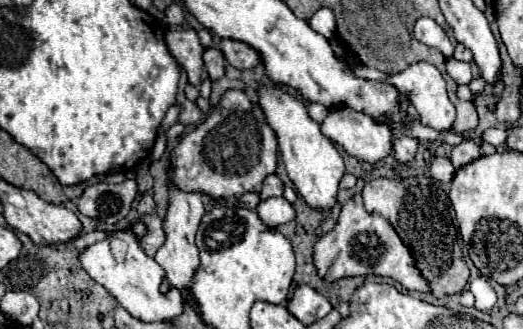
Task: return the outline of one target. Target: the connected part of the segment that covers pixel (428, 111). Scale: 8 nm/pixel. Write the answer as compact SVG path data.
M344 57L341 59L349 65L349 68L357 77L373 81L389 81L389 83L393 83L399 91L403 91L403 93L407 93L405 87L411 87L411 89L413 89L413 91L411 91L411 101L413 101L413 105L415 105L415 109L417 109L417 113L419 113L421 123L423 123L425 127L433 127L433 129L437 129L437 131L451 129L451 125L453 125L453 121L455 121L455 107L453 107L453 103L451 103L449 97L447 97L445 79L441 77L441 73L439 73L431 63L425 63L425 61L413 63L413 65L409 65L405 71L401 71L401 73L397 73L397 75L388 75L365 65L357 66L354 62Z

